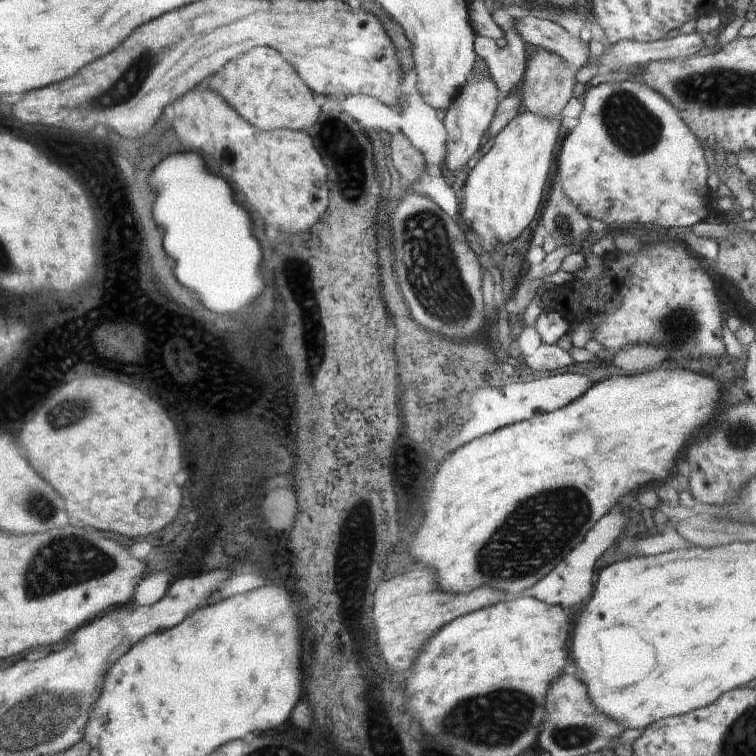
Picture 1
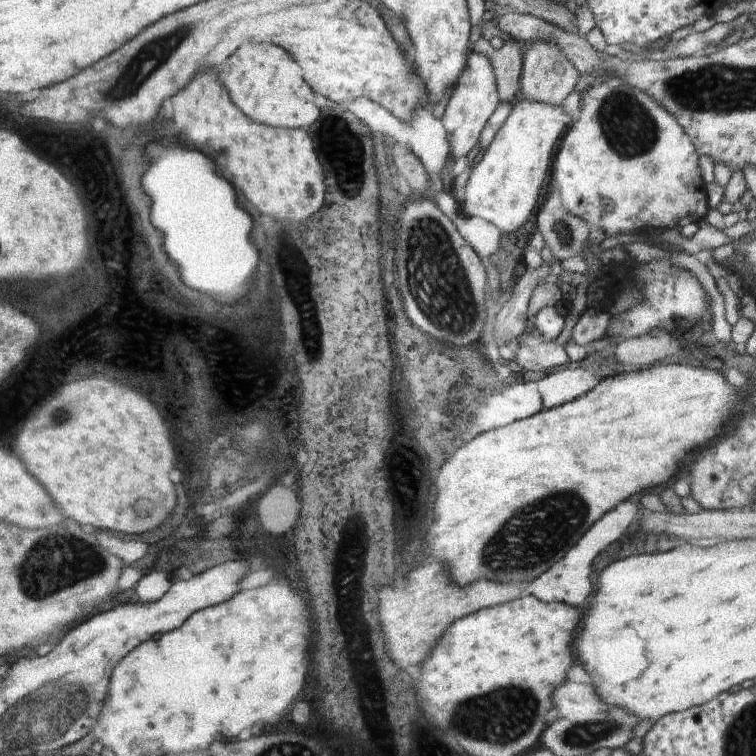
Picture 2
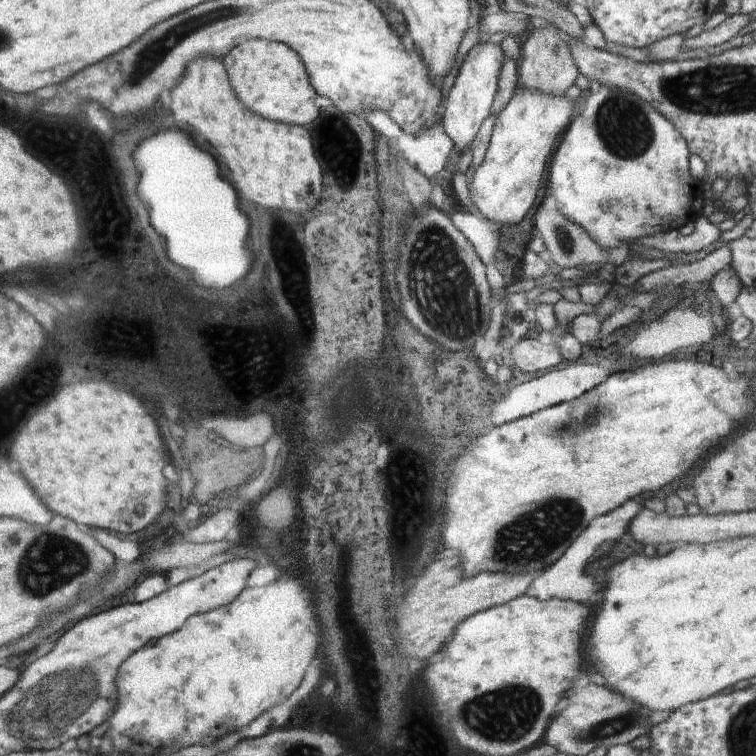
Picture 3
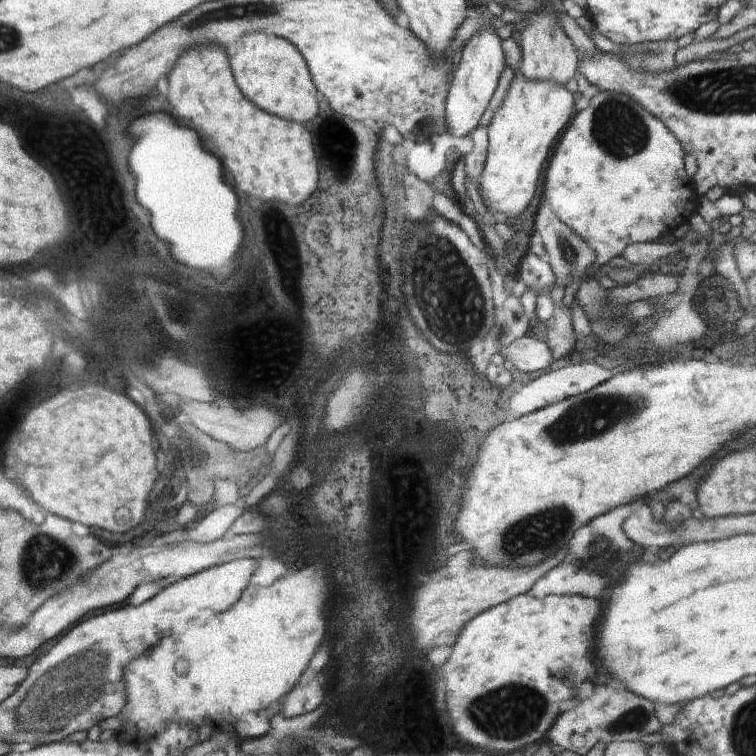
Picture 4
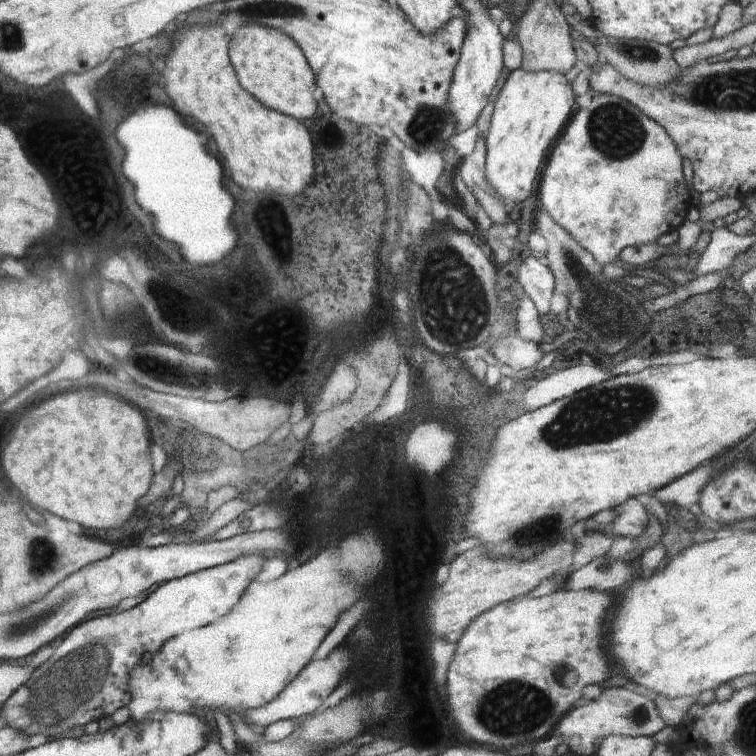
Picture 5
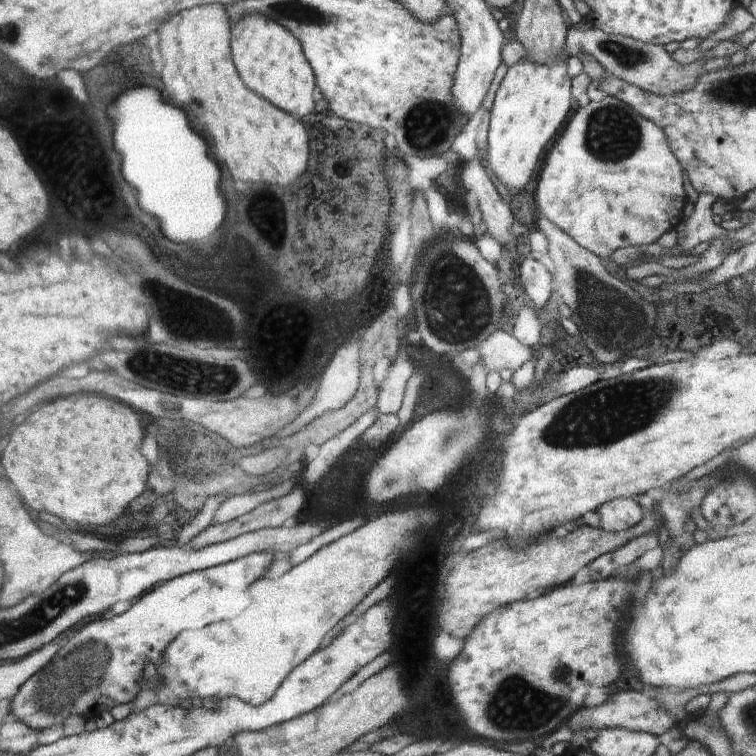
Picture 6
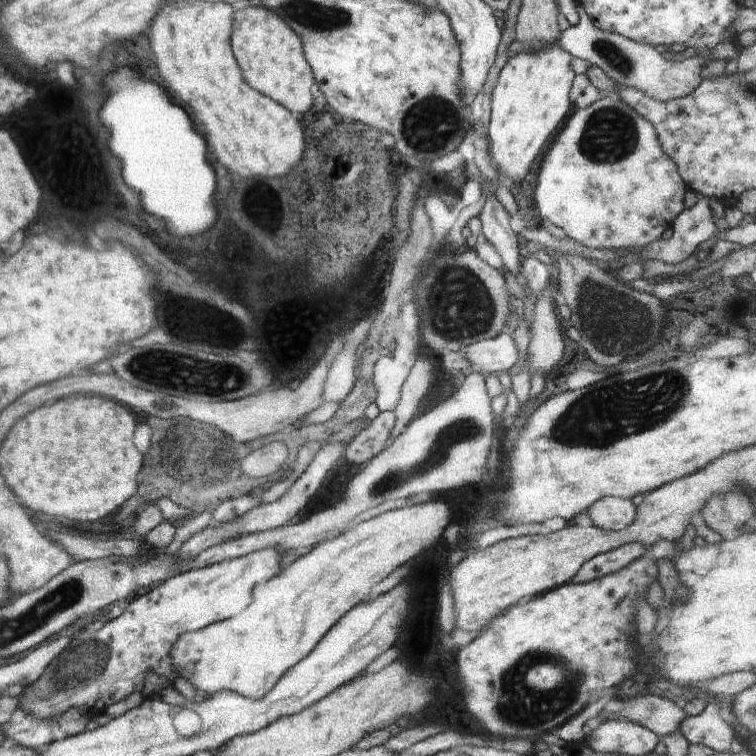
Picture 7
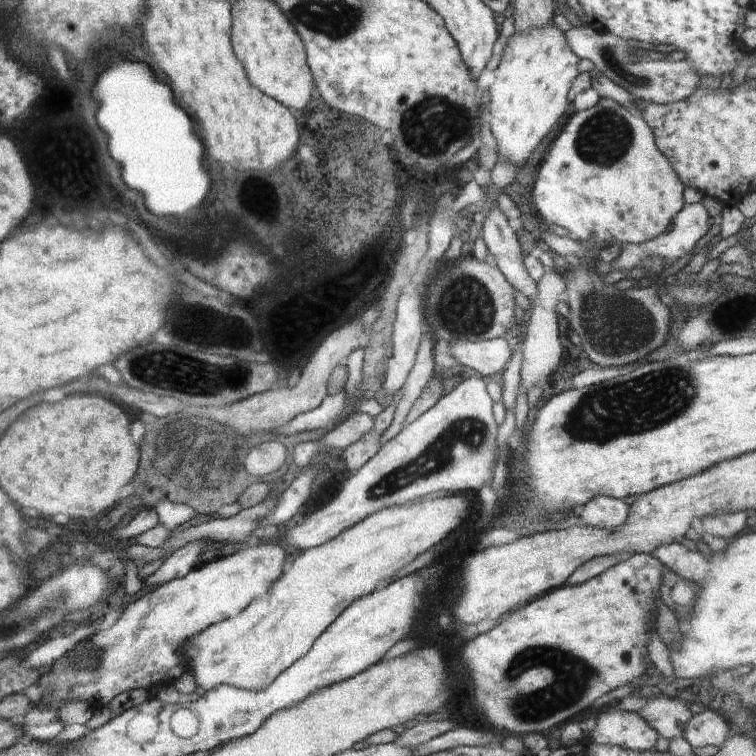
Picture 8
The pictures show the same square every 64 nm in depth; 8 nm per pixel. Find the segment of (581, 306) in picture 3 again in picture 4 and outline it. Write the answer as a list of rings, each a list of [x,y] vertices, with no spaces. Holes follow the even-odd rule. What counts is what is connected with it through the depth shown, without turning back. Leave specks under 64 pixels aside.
[[[563,305],[548,331],[547,345],[551,349],[552,360],[556,361],[570,354],[577,338],[572,326],[571,308]]]

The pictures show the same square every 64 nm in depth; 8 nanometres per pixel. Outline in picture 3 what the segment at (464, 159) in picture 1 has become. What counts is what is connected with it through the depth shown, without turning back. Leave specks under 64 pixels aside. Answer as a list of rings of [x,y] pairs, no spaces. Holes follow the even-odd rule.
[[[482,36],[481,41],[466,54],[458,75],[443,103],[441,125],[455,144],[454,154],[462,152],[464,146],[470,146],[479,131],[480,125],[491,114],[491,106],[497,93],[497,82],[501,73],[503,51],[500,45],[489,42],[490,36]]]

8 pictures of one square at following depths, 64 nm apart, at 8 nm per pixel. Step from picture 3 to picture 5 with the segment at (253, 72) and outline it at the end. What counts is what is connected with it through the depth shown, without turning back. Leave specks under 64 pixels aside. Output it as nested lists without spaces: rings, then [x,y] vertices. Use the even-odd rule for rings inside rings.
[[[259,24],[242,25],[230,39],[230,62],[242,88],[269,109],[300,121],[314,116],[320,106],[313,96],[317,86],[315,74],[298,43],[283,30]]]

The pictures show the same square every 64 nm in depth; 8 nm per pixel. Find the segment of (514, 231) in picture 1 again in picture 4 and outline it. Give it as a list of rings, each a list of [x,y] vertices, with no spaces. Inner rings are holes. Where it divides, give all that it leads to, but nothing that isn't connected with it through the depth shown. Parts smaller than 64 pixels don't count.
[[[518,70],[488,126],[485,165],[479,178],[479,192],[488,212],[502,220],[526,210],[548,163],[548,148],[558,131],[574,117],[572,93],[556,81],[527,79]]]

